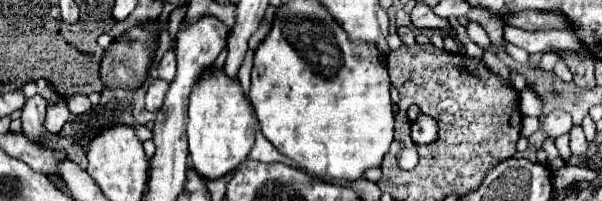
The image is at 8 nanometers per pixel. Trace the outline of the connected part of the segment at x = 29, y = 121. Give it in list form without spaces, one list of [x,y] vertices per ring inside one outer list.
[[[33,95],[31,99],[25,101],[21,119],[23,119],[23,133],[29,141],[35,141],[47,133],[43,127],[45,109],[47,109],[47,101],[41,95]]]

